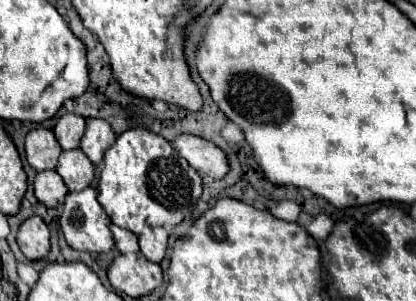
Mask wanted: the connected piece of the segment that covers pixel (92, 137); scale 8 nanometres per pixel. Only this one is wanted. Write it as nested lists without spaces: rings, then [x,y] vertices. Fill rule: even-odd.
[[[99,118],[87,120],[87,130],[81,140],[81,150],[97,166],[97,164],[101,164],[105,150],[115,142],[115,138],[117,136],[115,136],[113,128],[105,120],[99,120]]]

